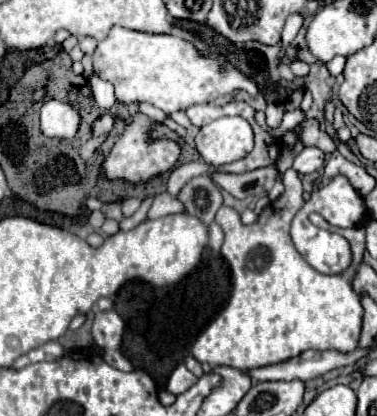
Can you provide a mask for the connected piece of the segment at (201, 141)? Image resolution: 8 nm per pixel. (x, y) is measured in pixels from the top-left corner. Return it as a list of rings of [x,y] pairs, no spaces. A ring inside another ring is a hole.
[[[221,117],[199,129],[195,147],[205,163],[227,165],[251,153],[253,131],[243,117]]]

